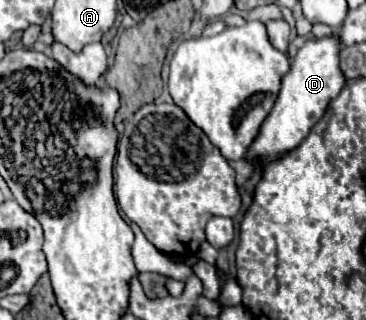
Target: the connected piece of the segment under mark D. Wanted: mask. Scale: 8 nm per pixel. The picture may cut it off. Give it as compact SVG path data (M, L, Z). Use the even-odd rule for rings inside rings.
M331 34L325 38L313 38L307 40L297 56L291 60L291 70L283 76L281 92L277 96L277 102L273 110L269 112L267 120L261 126L261 132L257 140L249 148L249 160L257 164L257 160L275 160L283 156L283 152L289 152L291 148L299 146L301 140L307 136L307 132L319 122L323 112L327 110L327 104L341 92L345 86L345 76L339 66L339 36Z

